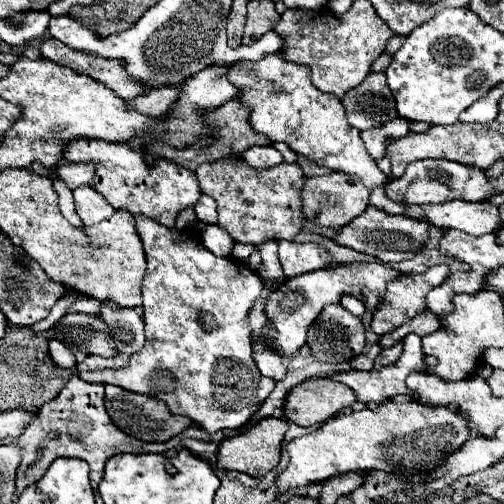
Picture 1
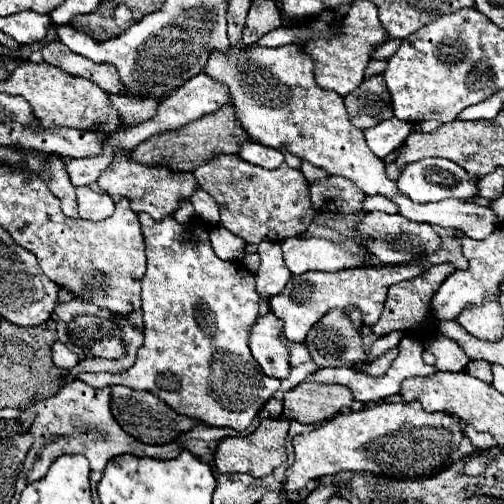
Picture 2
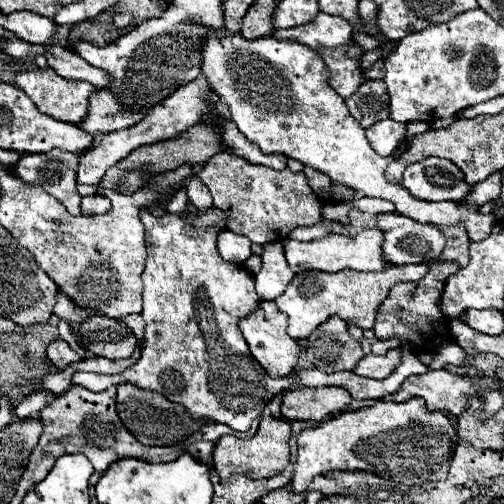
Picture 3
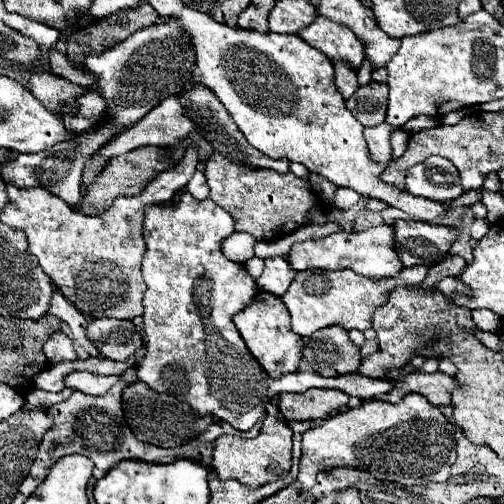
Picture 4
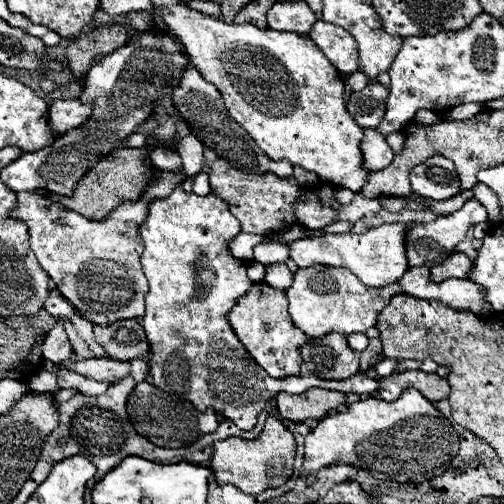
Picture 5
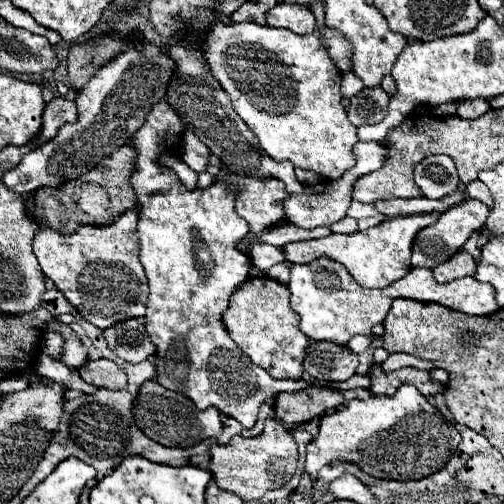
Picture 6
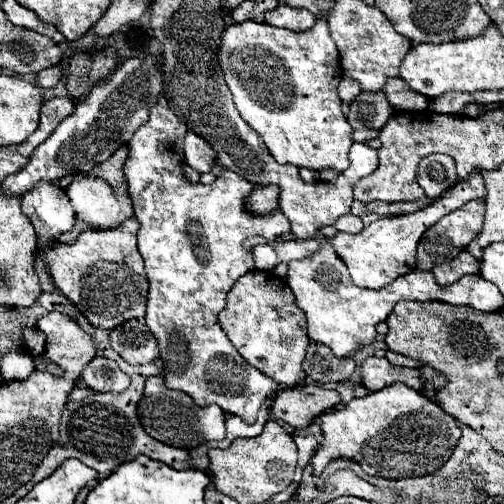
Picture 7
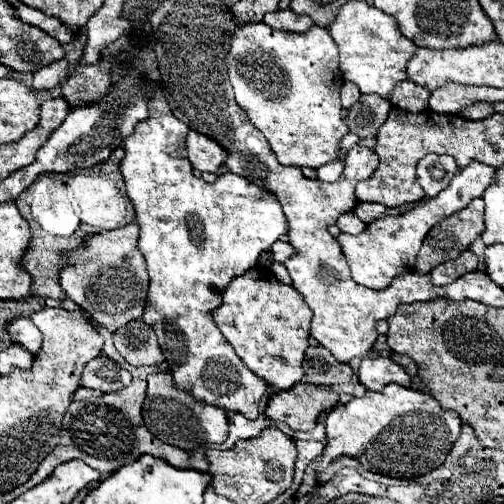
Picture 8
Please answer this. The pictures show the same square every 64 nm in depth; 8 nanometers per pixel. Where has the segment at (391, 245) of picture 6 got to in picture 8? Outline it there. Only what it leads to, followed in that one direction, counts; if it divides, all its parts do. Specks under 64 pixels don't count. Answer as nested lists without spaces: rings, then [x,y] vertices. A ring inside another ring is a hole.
[[[472,162],[468,168],[460,170],[454,178],[452,184],[440,192],[436,198],[430,198],[424,204],[418,204],[410,210],[406,210],[404,214],[398,216],[382,216],[376,218],[374,222],[370,222],[366,226],[366,230],[358,236],[352,234],[338,234],[338,244],[342,248],[342,254],[350,266],[352,278],[356,284],[372,288],[372,290],[382,290],[386,286],[390,286],[390,282],[406,272],[414,270],[414,262],[416,262],[416,254],[422,246],[424,236],[428,234],[428,230],[440,220],[446,218],[448,214],[454,214],[462,208],[466,208],[470,204],[470,200],[480,198],[484,194],[484,190],[488,188],[488,184],[492,182],[494,176],[494,168],[488,168],[486,164],[480,162]],[[278,240],[274,246],[272,246],[272,254],[274,254],[274,260],[276,262],[286,262],[290,256],[294,256],[294,248],[292,248],[292,244],[288,244],[288,242],[282,242],[282,240]]]

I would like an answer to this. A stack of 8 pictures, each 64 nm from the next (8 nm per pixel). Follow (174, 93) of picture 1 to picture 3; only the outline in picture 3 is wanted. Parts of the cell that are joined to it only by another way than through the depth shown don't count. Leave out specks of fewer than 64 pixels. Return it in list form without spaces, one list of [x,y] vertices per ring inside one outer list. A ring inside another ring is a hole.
[[[98,90],[96,96],[92,96],[92,112],[88,112],[88,120],[84,120],[82,128],[92,134],[130,128],[138,124],[144,114],[144,110],[130,110],[120,104],[112,92]]]

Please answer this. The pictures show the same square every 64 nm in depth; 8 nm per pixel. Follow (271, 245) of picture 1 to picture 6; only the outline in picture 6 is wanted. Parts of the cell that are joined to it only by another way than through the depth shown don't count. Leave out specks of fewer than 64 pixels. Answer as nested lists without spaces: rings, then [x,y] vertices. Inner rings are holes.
[[[276,264],[272,266],[268,272],[266,272],[268,278],[276,280],[276,282],[282,282],[282,284],[288,284],[290,282],[290,270],[286,264]]]

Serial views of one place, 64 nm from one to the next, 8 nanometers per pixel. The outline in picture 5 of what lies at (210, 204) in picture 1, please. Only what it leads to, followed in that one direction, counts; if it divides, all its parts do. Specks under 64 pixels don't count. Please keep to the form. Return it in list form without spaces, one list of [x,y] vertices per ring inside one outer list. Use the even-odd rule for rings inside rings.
[[[200,172],[194,176],[194,184],[192,184],[192,192],[196,196],[208,196],[210,194],[210,182],[208,182],[208,174]]]

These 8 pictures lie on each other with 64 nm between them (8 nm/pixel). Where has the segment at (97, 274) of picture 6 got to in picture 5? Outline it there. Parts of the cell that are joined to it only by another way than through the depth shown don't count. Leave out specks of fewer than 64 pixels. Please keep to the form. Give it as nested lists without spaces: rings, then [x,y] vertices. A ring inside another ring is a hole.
[[[188,134],[178,144],[178,154],[182,158],[180,172],[160,172],[160,176],[148,184],[146,192],[136,202],[124,202],[116,206],[104,220],[88,220],[78,212],[64,208],[60,202],[50,200],[48,192],[42,190],[16,194],[18,206],[10,210],[8,216],[28,226],[30,248],[40,266],[54,280],[60,294],[92,324],[110,324],[116,320],[144,316],[148,282],[140,266],[144,244],[138,228],[146,220],[148,204],[152,200],[166,198],[168,192],[172,192],[178,184],[202,170],[202,150],[204,146],[200,140]]]

